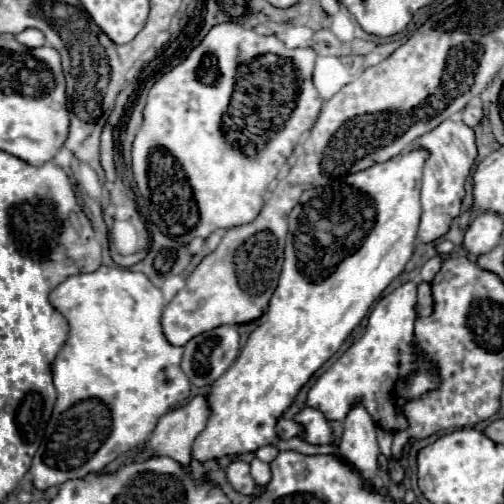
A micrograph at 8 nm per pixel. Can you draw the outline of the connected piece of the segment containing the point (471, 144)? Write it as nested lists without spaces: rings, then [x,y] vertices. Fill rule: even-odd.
[[[445,120],[439,128],[423,134],[419,140],[411,144],[411,150],[427,150],[429,158],[425,160],[425,174],[423,174],[423,190],[421,190],[421,224],[419,224],[419,242],[437,242],[443,238],[453,220],[461,214],[461,204],[465,198],[465,182],[471,174],[471,168],[477,160],[477,142],[475,132],[463,120]]]

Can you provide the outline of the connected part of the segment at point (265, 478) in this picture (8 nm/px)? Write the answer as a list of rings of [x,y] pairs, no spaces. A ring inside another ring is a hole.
[[[255,458],[251,462],[251,476],[255,478],[255,482],[259,486],[267,486],[269,480],[271,480],[271,468],[269,468],[269,464],[263,462],[263,460],[259,460],[259,458]]]

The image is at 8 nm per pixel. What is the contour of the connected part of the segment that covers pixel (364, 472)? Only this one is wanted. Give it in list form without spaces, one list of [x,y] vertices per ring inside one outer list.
[[[357,404],[351,408],[343,422],[343,438],[339,444],[339,456],[353,464],[365,480],[375,480],[379,472],[379,442],[377,442],[377,424],[371,420],[367,410]]]

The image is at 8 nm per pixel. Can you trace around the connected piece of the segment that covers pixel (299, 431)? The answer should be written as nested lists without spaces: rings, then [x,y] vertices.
[[[281,418],[277,422],[277,434],[279,434],[281,440],[289,440],[289,438],[295,438],[295,436],[303,436],[305,434],[305,428],[303,428],[303,424],[299,424],[295,420]]]

